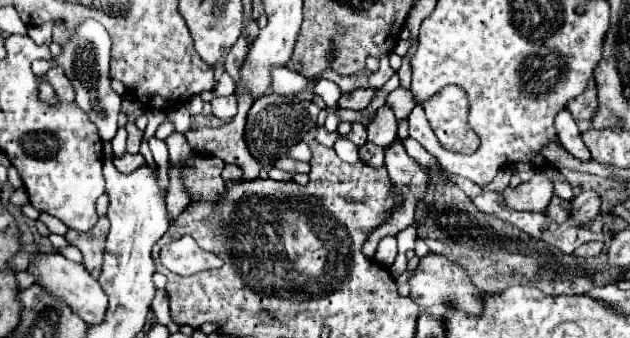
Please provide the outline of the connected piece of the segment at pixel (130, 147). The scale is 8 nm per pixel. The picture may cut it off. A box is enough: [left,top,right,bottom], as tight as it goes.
[127,123,143,153]

